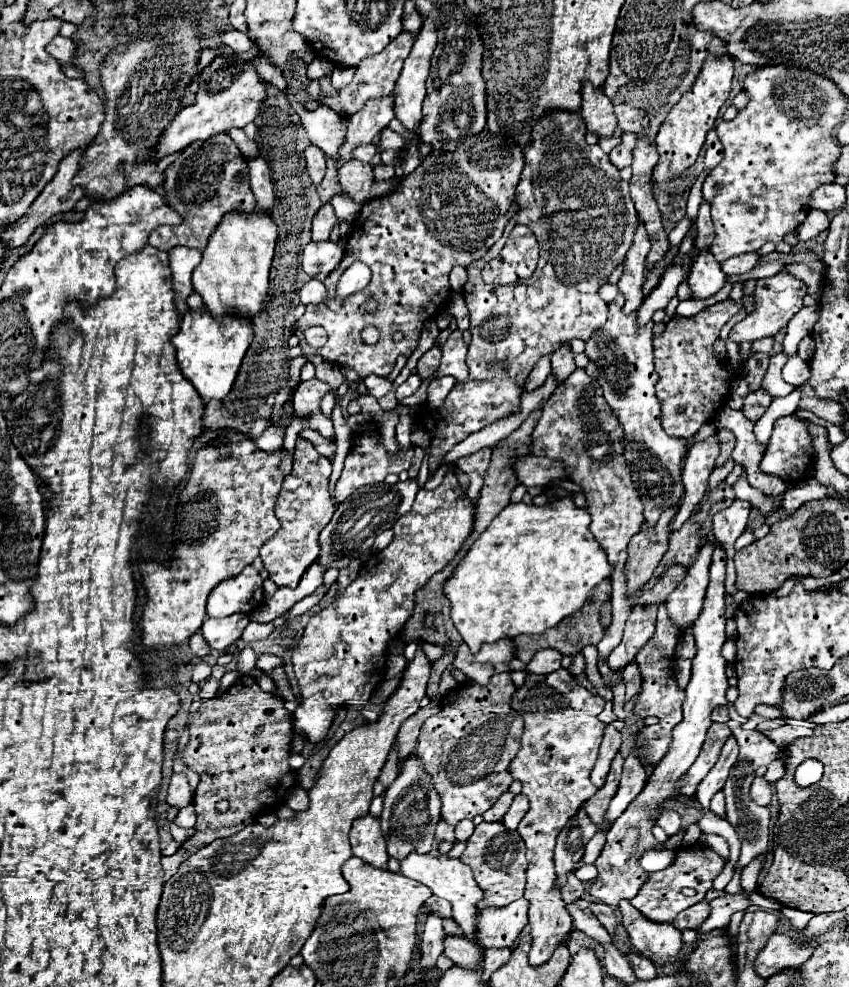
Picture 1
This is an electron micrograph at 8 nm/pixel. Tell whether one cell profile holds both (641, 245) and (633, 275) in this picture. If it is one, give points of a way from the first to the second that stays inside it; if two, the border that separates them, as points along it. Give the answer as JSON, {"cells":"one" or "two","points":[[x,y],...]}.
{"cells":"one","points":[[633,257]]}

